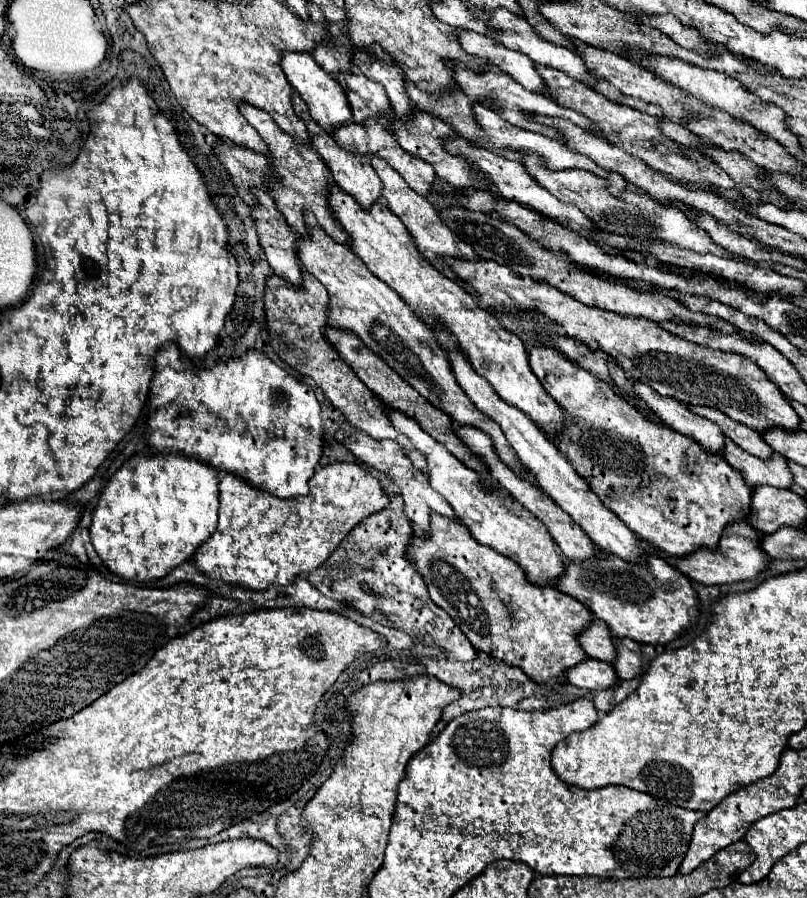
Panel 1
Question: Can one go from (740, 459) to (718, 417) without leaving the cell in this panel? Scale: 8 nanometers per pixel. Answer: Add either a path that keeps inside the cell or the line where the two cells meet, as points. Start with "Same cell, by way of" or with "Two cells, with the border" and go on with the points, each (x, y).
Two cells, with the border (725, 437), (730, 438), (742, 450), (746, 450), (746, 452), (758, 456), (758, 458), (770, 459), (775, 453)

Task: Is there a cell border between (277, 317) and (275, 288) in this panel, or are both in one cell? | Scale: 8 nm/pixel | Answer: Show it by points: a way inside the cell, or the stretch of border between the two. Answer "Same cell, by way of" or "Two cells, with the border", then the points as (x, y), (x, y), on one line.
Same cell, by way of (268, 302)

